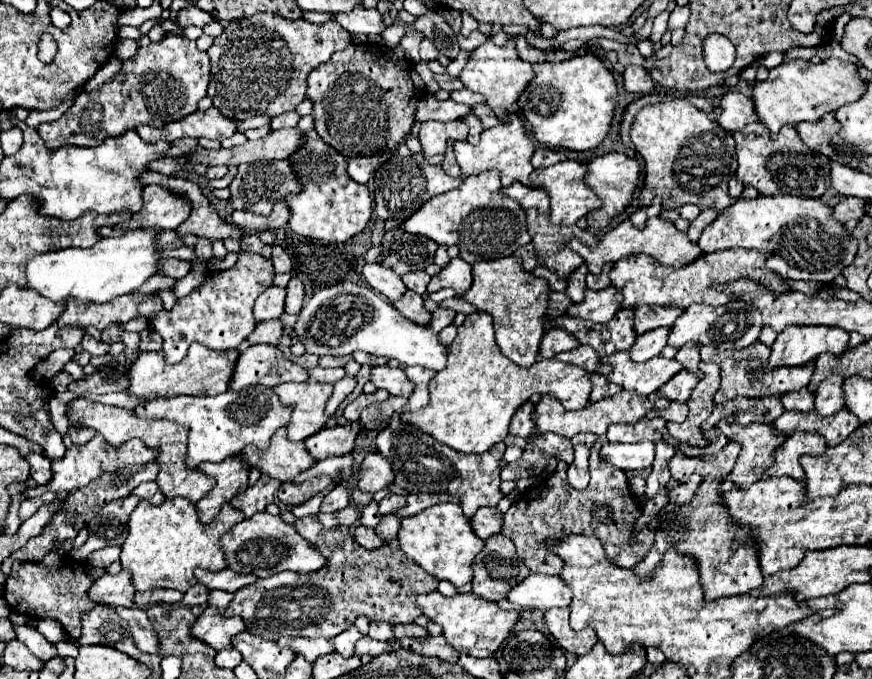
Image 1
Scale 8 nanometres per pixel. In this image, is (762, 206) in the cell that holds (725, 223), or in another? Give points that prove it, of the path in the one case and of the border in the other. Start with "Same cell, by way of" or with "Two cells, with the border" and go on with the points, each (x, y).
Same cell, by way of (753, 219)

